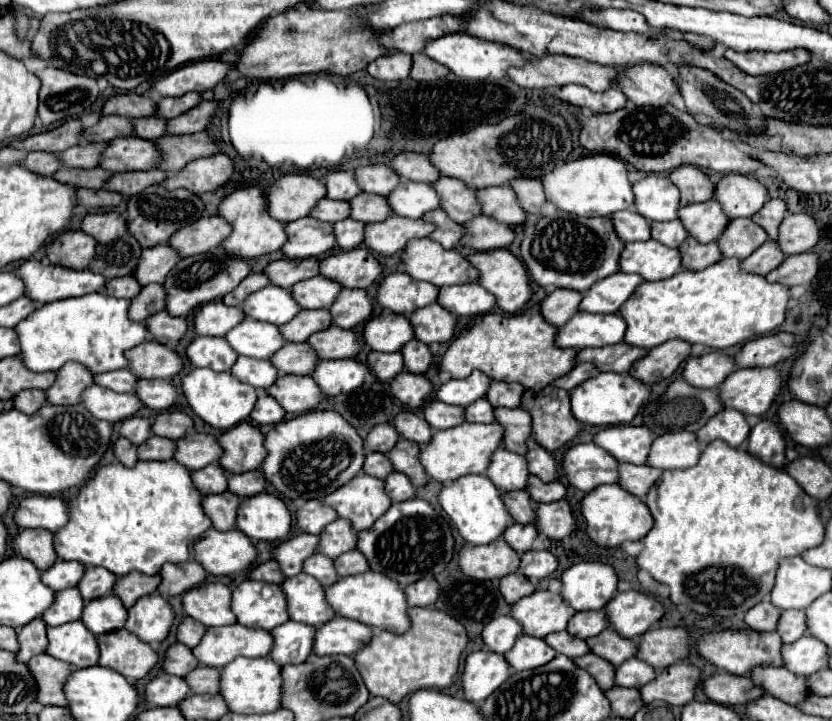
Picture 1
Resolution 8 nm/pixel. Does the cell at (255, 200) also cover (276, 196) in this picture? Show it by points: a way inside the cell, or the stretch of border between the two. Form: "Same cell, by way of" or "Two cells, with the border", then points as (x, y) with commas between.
Two cells, with the border (265, 191), (266, 206), (269, 215), (271, 215), (273, 219), (277, 219), (278, 222), (285, 224)

